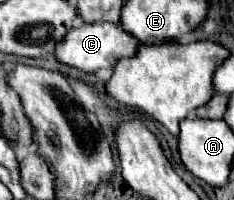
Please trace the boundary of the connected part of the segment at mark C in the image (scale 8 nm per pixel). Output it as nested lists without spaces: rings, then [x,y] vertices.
[[[96,21],[96,23],[80,23],[74,25],[68,35],[64,37],[64,41],[60,41],[56,45],[56,57],[58,61],[72,65],[80,71],[86,73],[96,73],[98,69],[106,69],[106,67],[114,67],[118,59],[122,57],[132,57],[138,51],[138,39],[130,37],[130,33],[126,33],[126,29],[122,29],[122,23],[110,23],[110,21]]]

